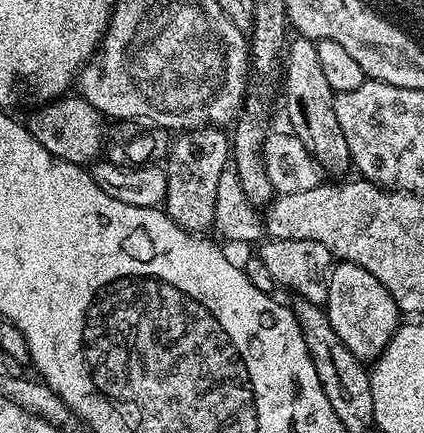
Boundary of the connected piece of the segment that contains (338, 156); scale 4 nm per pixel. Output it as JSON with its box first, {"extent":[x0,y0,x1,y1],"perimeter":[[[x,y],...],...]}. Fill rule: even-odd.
{"extent":[282,36,351,169],"perimeter":[[[296,36],[283,54],[282,85],[284,84],[284,112],[288,115],[287,127],[310,150],[312,157],[325,169],[351,165],[350,150],[342,126],[338,126],[338,114],[334,114],[334,93],[318,66],[318,50],[313,41]]]}

